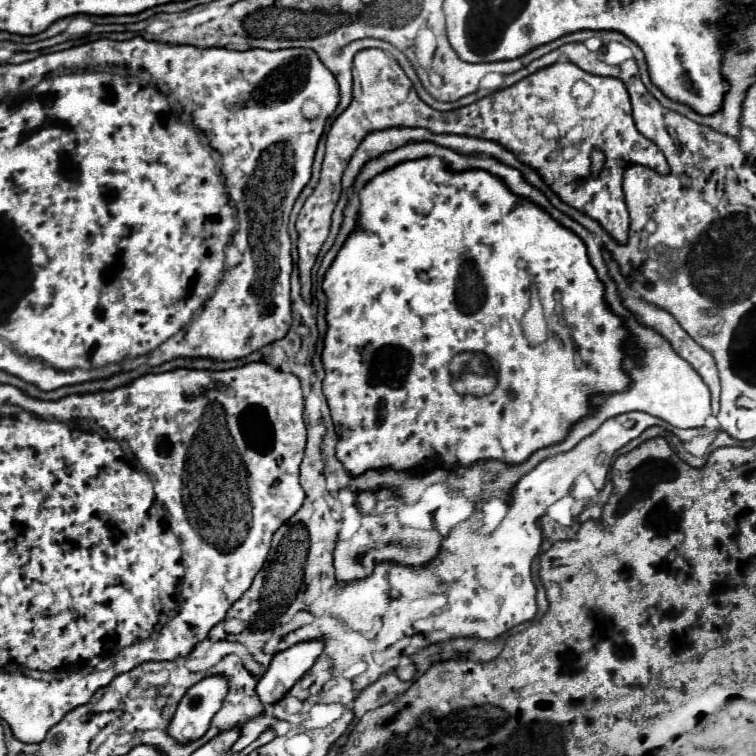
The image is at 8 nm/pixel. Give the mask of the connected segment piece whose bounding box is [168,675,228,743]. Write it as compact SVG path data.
M208 675L192 685L180 699L176 715L168 725L168 733L180 743L200 739L208 731L212 717L222 707L226 693L228 679L224 675Z

